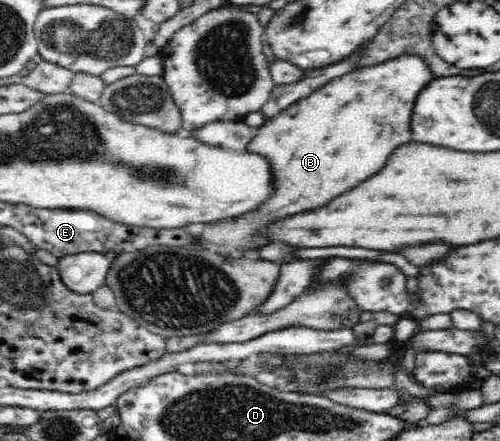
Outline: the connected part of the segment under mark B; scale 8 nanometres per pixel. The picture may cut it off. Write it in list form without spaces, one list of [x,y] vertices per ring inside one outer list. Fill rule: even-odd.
[[[400,55],[346,73],[276,113],[256,129],[256,137],[247,145],[248,151],[260,153],[272,163],[276,177],[274,195],[254,213],[206,225],[198,239],[218,245],[220,255],[230,255],[234,249],[252,251],[260,247],[256,239],[260,239],[262,233],[258,231],[266,223],[318,209],[378,173],[394,153],[394,147],[412,141],[408,127],[412,107],[418,93],[432,79],[436,77],[422,57]]]

